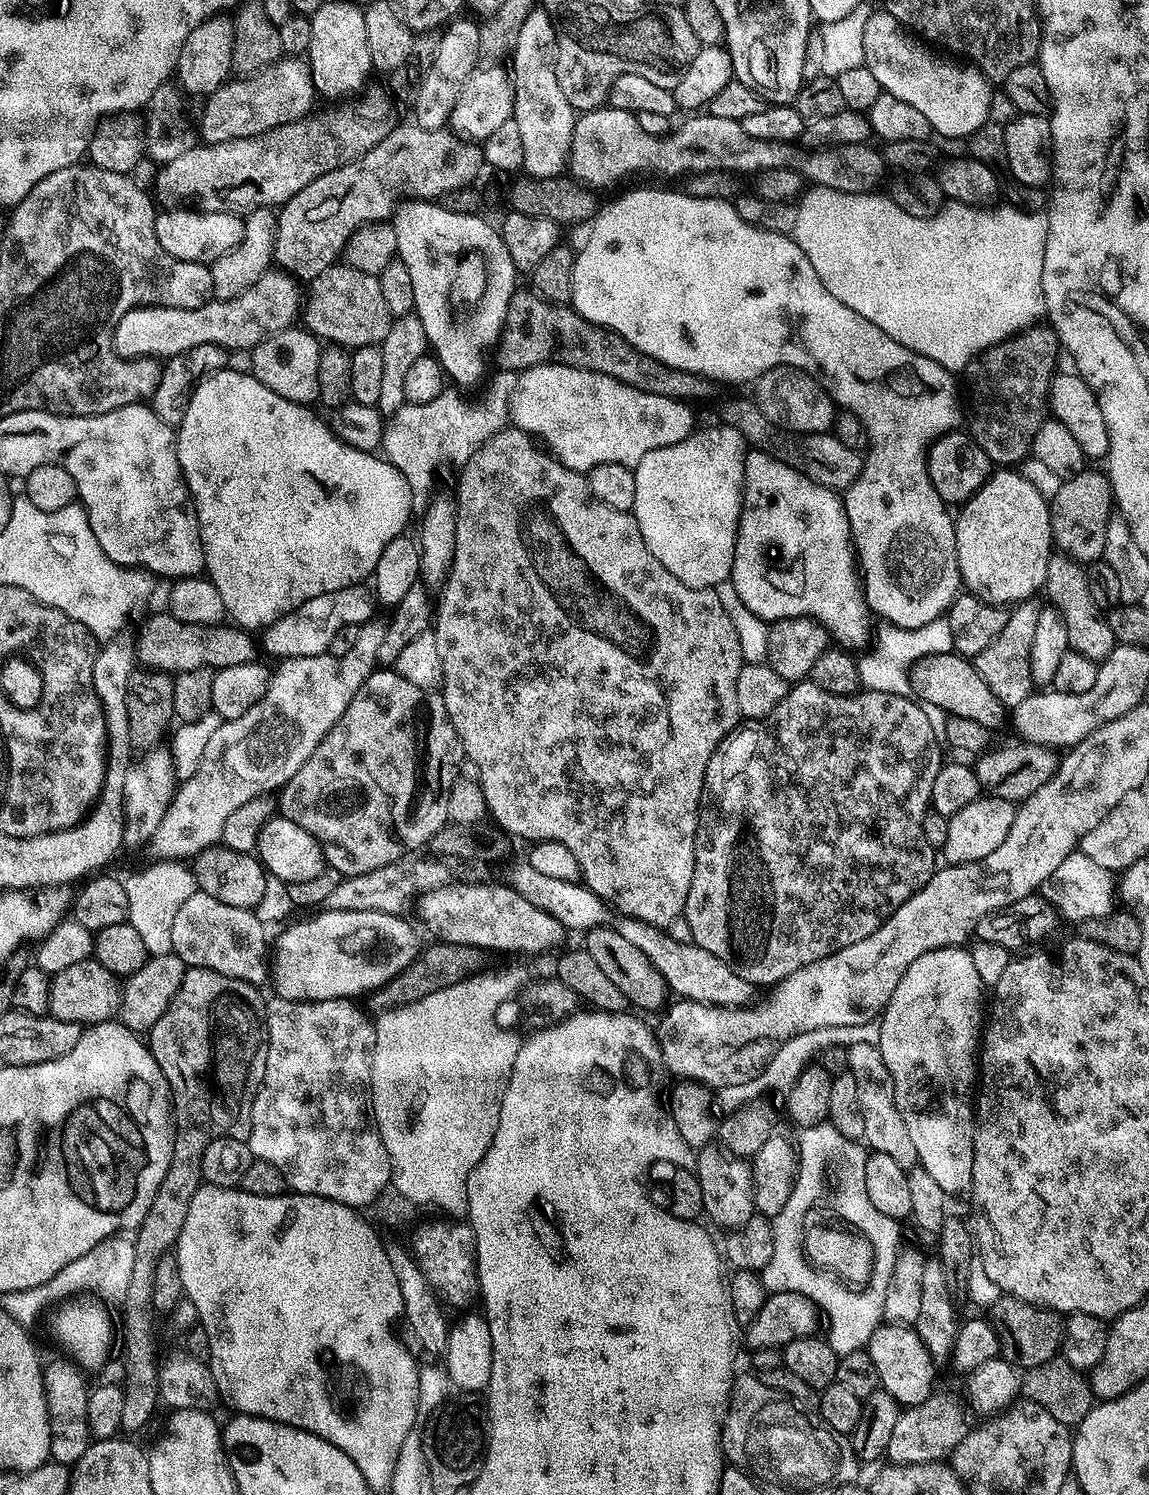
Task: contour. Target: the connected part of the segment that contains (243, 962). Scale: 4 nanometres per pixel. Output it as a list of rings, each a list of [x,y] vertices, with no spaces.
[[[197,890],[182,902],[178,915],[174,918],[174,927],[170,930],[172,951],[188,968],[205,968],[214,970],[224,977],[245,981],[256,987],[267,983],[270,976],[270,944],[266,942],[267,927],[257,918],[251,909],[229,906],[226,902],[218,902],[218,898],[210,898],[210,894]]]

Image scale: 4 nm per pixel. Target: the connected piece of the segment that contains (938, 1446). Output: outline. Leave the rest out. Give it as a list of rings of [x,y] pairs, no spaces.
[[[933,1394],[913,1408],[904,1408],[894,1426],[886,1456],[893,1464],[935,1464],[951,1457],[952,1451],[968,1435],[970,1425],[964,1417],[965,1409],[948,1396]]]

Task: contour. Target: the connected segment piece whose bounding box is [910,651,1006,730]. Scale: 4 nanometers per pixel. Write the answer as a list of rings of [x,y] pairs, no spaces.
[[[955,651],[937,656],[927,656],[920,661],[918,667],[911,672],[913,693],[925,705],[933,709],[941,708],[941,713],[958,718],[971,718],[972,721],[986,726],[989,730],[997,730],[1004,724],[1006,706],[998,698],[994,698],[994,690],[982,682],[982,674],[978,674],[975,663]]]

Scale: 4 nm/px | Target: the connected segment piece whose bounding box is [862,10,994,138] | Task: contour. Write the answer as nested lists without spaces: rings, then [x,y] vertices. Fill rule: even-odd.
[[[886,10],[874,13],[863,23],[864,64],[874,74],[874,78],[878,78],[883,91],[894,94],[894,98],[902,98],[902,102],[910,102],[910,106],[919,110],[926,122],[930,122],[937,137],[967,138],[974,134],[974,130],[989,123],[994,88],[978,69],[960,62],[947,64],[939,60],[931,47],[925,46],[915,35],[910,34]]]

